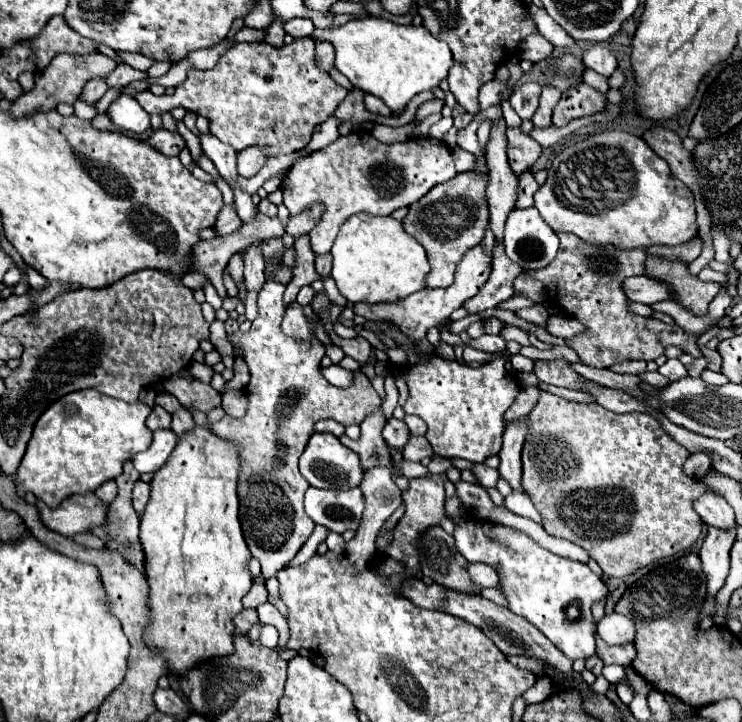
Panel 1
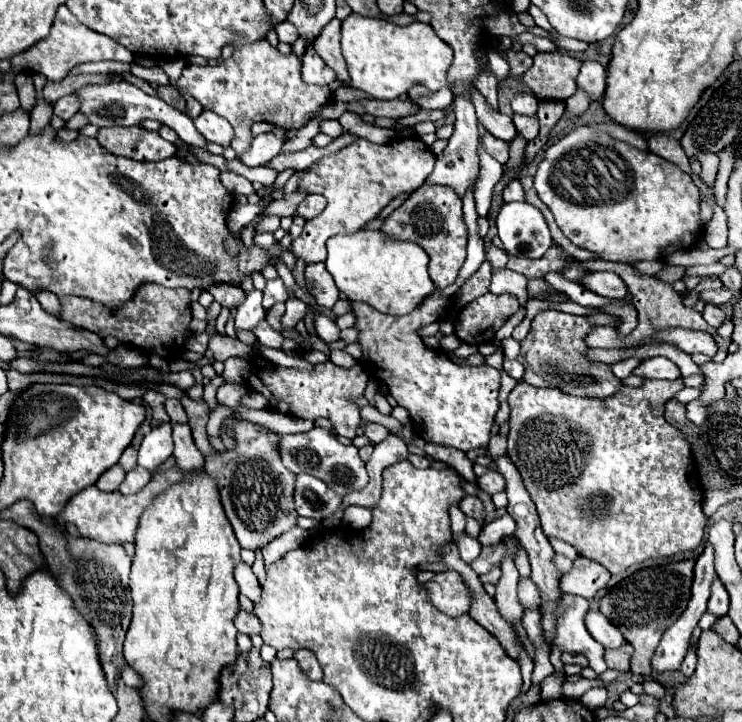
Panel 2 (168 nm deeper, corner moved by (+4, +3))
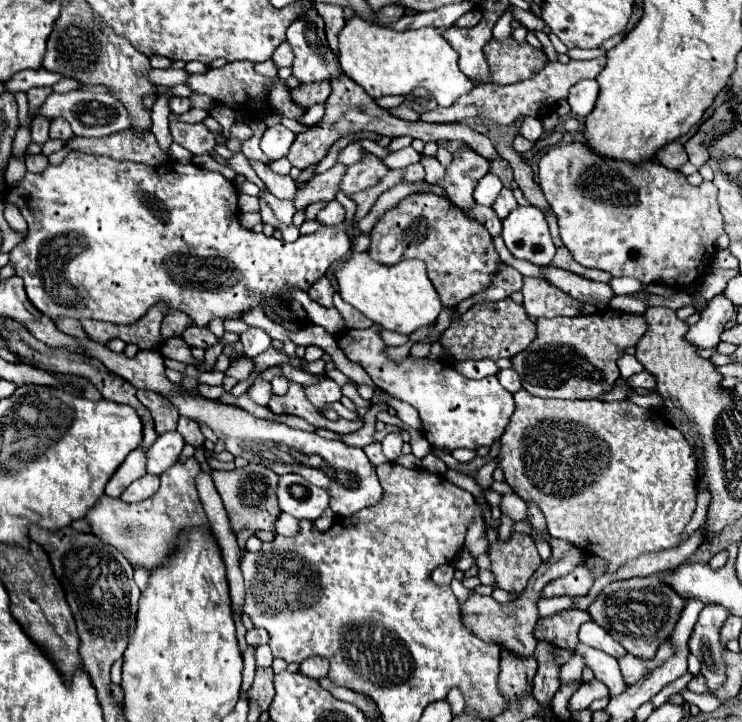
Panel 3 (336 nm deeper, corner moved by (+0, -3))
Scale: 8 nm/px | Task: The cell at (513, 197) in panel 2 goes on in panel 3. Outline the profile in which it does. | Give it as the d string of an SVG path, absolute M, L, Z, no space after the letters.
M502 188L502 192L500 192L500 196L496 198L496 202L494 202L494 212L498 214L498 218L506 218L508 214L510 214L510 210L514 210L518 204L516 204L516 198L514 198L514 194L512 194L512 190L510 188Z

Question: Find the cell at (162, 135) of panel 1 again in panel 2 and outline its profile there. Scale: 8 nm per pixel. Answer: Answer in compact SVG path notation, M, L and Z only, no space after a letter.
M140 126L100 128L96 140L100 140L100 144L104 144L104 148L112 154L140 162L158 162L176 154L174 144L166 142L158 132L150 132Z

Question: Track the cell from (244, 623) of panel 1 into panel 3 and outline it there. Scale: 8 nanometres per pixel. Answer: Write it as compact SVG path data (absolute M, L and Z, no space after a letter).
M252 628L246 632L246 642L252 644L252 646L262 646L266 644L270 638L268 638L268 632L264 628Z

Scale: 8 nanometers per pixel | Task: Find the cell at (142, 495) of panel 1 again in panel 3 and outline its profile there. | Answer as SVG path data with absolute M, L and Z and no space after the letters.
M146 474L146 476L134 480L134 482L122 492L120 498L122 498L124 502L140 502L140 500L150 498L156 490L158 490L158 476Z

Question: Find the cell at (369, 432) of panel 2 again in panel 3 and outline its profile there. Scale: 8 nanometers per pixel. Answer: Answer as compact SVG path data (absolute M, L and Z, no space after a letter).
M373 404L370 410L364 414L364 426L362 426L360 430L352 432L352 434L344 434L344 436L342 436L342 442L346 442L348 446L358 446L358 448L364 448L364 446L376 442L376 440L374 440L374 434L376 434L376 428L374 428L376 415L380 411L387 410L388 406L385 404Z

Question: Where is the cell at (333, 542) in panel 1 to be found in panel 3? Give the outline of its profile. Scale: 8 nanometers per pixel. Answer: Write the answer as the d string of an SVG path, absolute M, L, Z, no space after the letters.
M284 514L280 518L280 522L276 522L276 528L278 528L278 534L282 536L296 536L300 532L300 522L288 514Z

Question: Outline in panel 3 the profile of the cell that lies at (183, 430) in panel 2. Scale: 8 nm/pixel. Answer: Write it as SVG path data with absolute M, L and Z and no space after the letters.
M204 470L198 472L196 476L196 488L198 488L198 496L202 500L202 506L204 506L204 512L210 520L210 526L212 526L212 532L220 544L220 550L222 550L222 558L224 558L224 564L226 564L226 572L228 572L228 582L230 582L230 598L232 598L232 610L234 610L234 622L236 627L236 637L241 653L248 647L246 642L246 628L242 624L242 606L244 606L244 580L242 580L242 572L240 572L240 552L238 552L238 544L236 544L236 536L232 534L230 526L228 526L228 516L226 516L226 510L220 502L220 496L214 488L214 482L212 482L212 476Z

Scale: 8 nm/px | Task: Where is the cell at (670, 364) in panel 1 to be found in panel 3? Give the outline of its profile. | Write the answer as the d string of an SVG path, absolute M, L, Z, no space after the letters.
M644 370L644 372L638 372L638 374L630 376L630 378L628 378L628 384L630 384L632 388L654 390L654 388L656 388L656 378L654 378L654 374L650 374L648 370Z

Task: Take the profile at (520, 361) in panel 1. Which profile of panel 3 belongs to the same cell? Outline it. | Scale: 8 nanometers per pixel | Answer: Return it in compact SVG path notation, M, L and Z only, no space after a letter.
M500 370L496 376L498 376L500 384L512 394L522 388L522 382L520 382L520 376L516 374L516 370Z

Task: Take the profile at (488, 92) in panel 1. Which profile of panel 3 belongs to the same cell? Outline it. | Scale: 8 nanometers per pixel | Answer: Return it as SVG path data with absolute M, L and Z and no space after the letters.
M490 172L490 174L486 174L484 180L478 182L478 186L476 186L476 190L474 190L474 198L476 198L476 202L482 204L482 206L492 206L502 188L504 188L502 180L500 180L496 174Z

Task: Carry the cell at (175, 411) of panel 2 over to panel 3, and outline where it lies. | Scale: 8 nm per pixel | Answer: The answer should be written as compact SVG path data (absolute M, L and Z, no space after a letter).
M180 416L180 420L178 420L178 428L176 428L176 430L184 436L186 444L192 444L194 448L198 448L198 446L204 444L204 436L202 436L198 424L196 424L194 420L186 418L186 416Z

